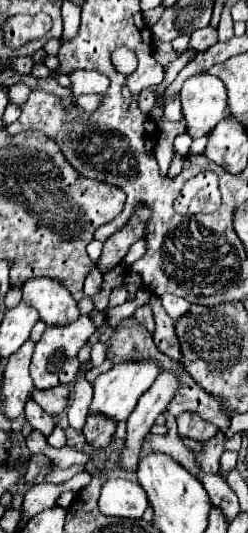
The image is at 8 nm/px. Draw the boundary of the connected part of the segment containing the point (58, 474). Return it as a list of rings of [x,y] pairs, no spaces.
[[[74,465],[74,467],[68,467],[68,469],[58,469],[58,467],[50,467],[50,475],[46,481],[50,483],[60,483],[60,481],[68,481],[72,479],[76,473],[82,472],[82,465]]]

